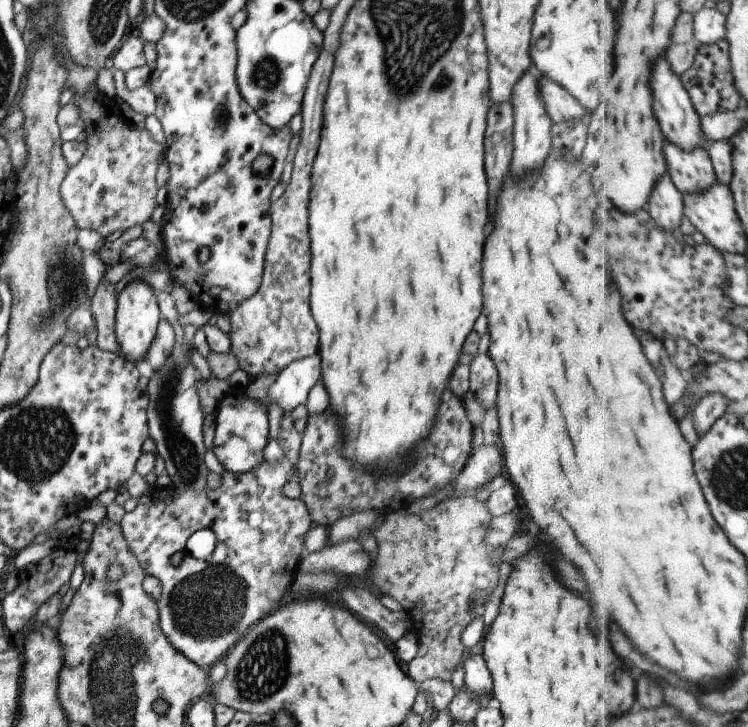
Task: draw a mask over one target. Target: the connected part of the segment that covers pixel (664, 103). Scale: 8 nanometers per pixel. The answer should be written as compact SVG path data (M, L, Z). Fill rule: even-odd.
M665 53L660 60L654 62L654 72L652 72L652 90L655 92L655 112L659 118L660 125L667 139L676 142L684 150L696 150L696 148L707 147L708 138L704 136L702 117L695 108L695 103L690 96L690 92L684 85L683 78L672 70L672 64L668 62L668 56Z

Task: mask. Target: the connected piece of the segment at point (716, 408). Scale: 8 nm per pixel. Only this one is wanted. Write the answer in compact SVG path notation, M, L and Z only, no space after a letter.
M710 394L692 412L694 428L699 437L706 436L720 418L728 415L730 400L724 394Z

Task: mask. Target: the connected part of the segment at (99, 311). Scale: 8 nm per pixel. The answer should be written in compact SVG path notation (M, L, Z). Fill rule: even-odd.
M102 278L91 300L92 315L96 318L97 345L100 350L120 353L115 336L116 288L115 284Z

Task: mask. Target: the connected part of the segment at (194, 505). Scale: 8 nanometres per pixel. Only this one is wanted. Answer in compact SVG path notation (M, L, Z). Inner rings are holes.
M283 458L275 464L263 461L256 470L245 474L226 471L216 489L178 491L172 484L163 489L154 486L138 498L136 508L125 512L120 520L128 550L146 575L160 580L162 592L157 602L160 629L168 642L198 667L209 670L216 662L223 662L252 626L278 606L298 572L298 564L304 557L304 534L308 533L313 522L300 499L284 496L284 486L293 474L292 462ZM202 528L214 532L216 547L207 559L196 560L188 553L187 542Z

